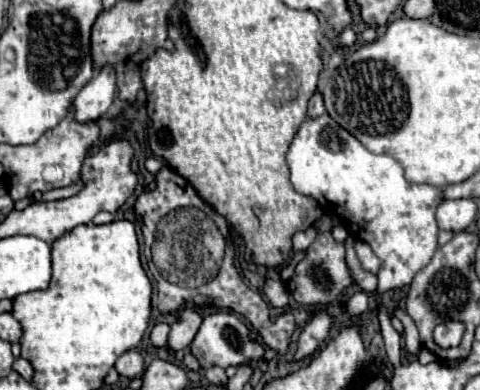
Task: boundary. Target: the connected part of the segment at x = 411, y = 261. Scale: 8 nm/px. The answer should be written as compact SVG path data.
M329 115L303 121L301 129L297 131L291 143L287 165L291 169L293 187L303 195L313 197L325 213L337 215L343 221L343 225L355 235L355 239L371 245L373 253L383 261L377 273L379 293L409 285L415 273L431 261L433 253L439 247L437 245L439 227L435 221L435 211L443 201L443 193L439 187L409 185L403 177L403 167L391 155L375 155L367 151L359 139L355 139L341 125L337 125Z

